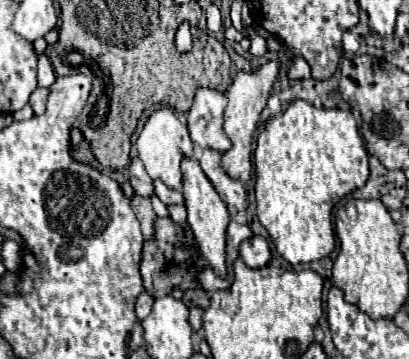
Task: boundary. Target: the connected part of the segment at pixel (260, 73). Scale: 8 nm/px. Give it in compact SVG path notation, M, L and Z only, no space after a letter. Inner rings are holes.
M268 61L258 71L252 71L252 73L240 71L228 89L228 107L224 111L224 131L228 139L232 141L232 149L228 149L222 155L220 167L224 169L228 177L238 179L242 183L248 183L252 175L252 159L250 159L252 157L252 137L256 133L256 123L260 119L260 113L266 107L266 101L270 97L270 89L278 75L278 69L280 69L278 61Z

